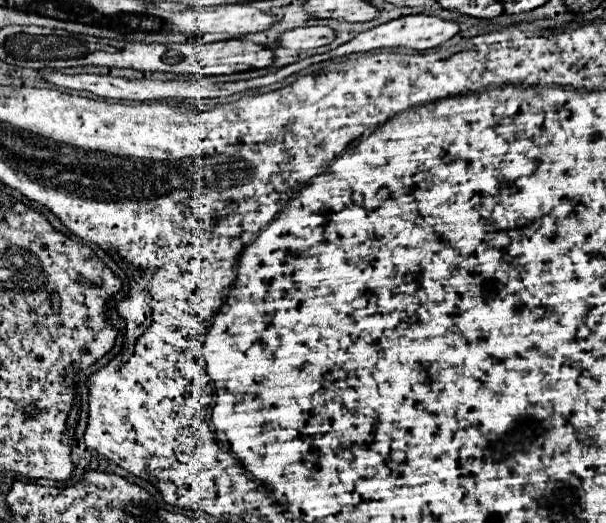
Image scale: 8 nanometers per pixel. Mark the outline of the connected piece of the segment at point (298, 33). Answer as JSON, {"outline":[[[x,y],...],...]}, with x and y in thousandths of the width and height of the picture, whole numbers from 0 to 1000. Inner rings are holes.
{"outline":[[[490,52],[467,59],[457,75],[457,86],[467,94],[493,98],[493,94],[517,94],[546,82],[553,71],[550,55],[543,52]]]}

